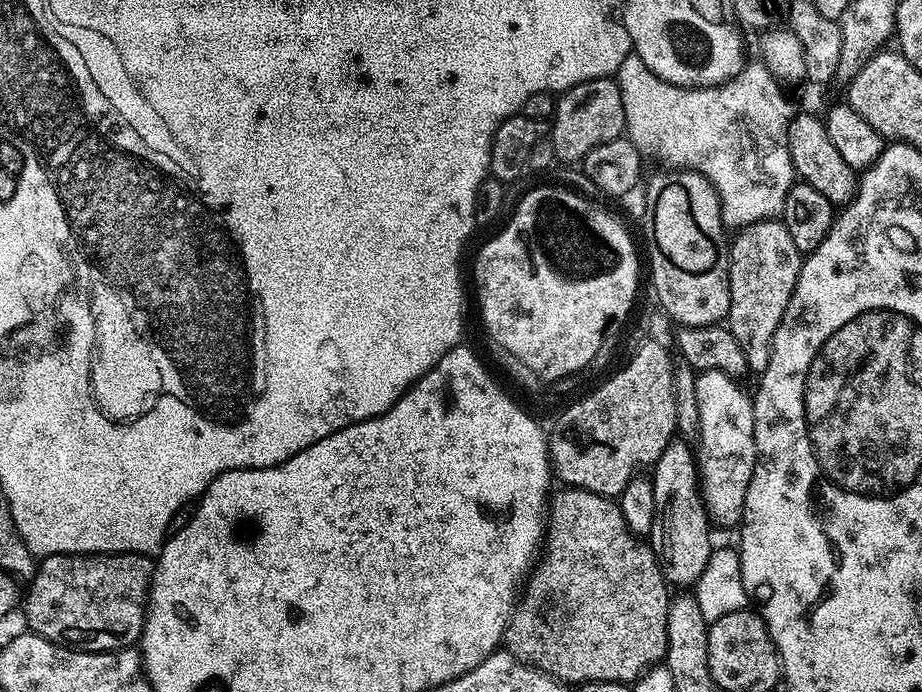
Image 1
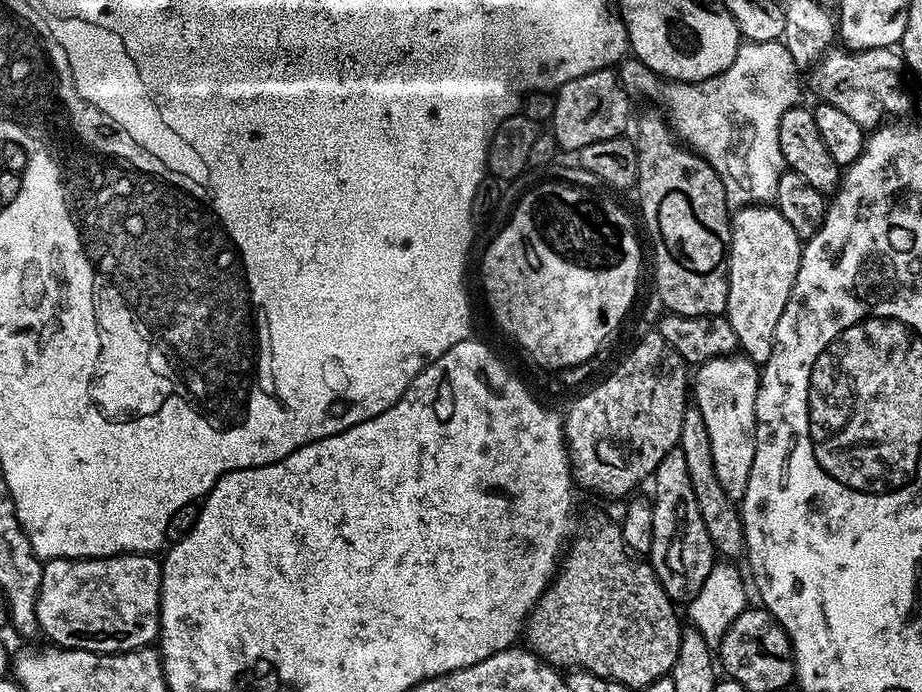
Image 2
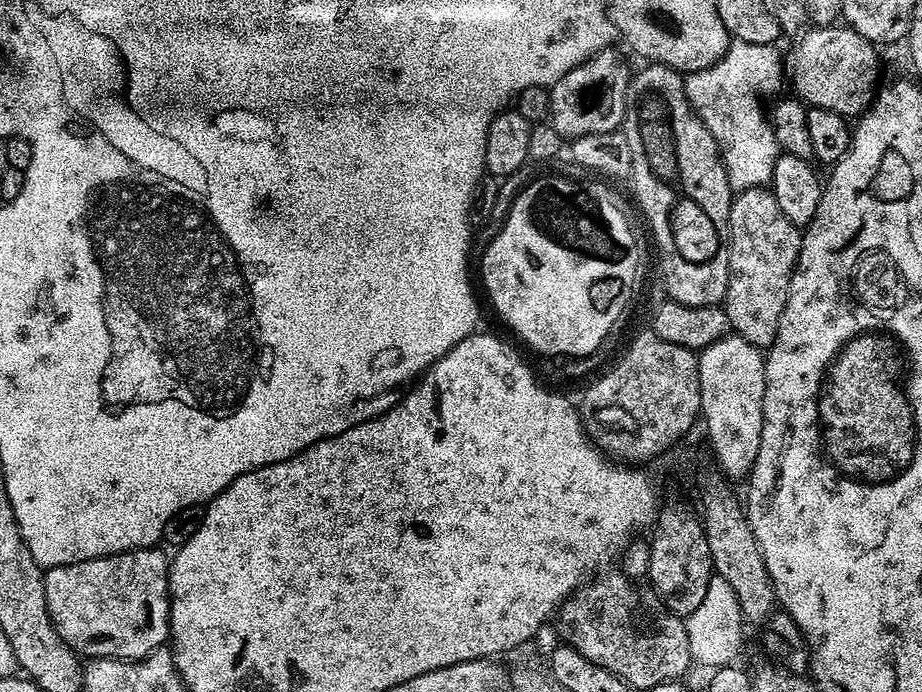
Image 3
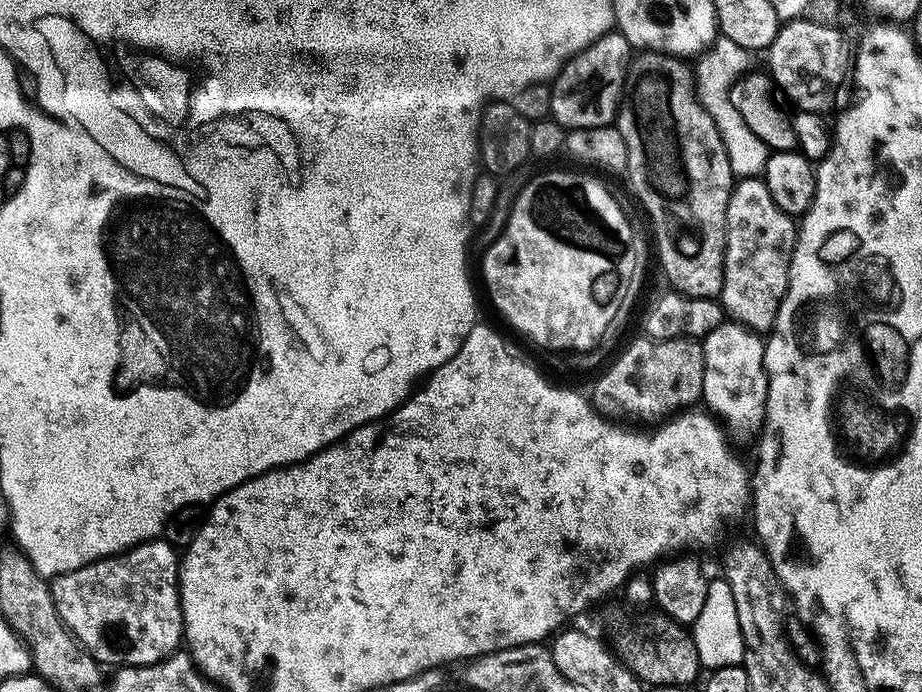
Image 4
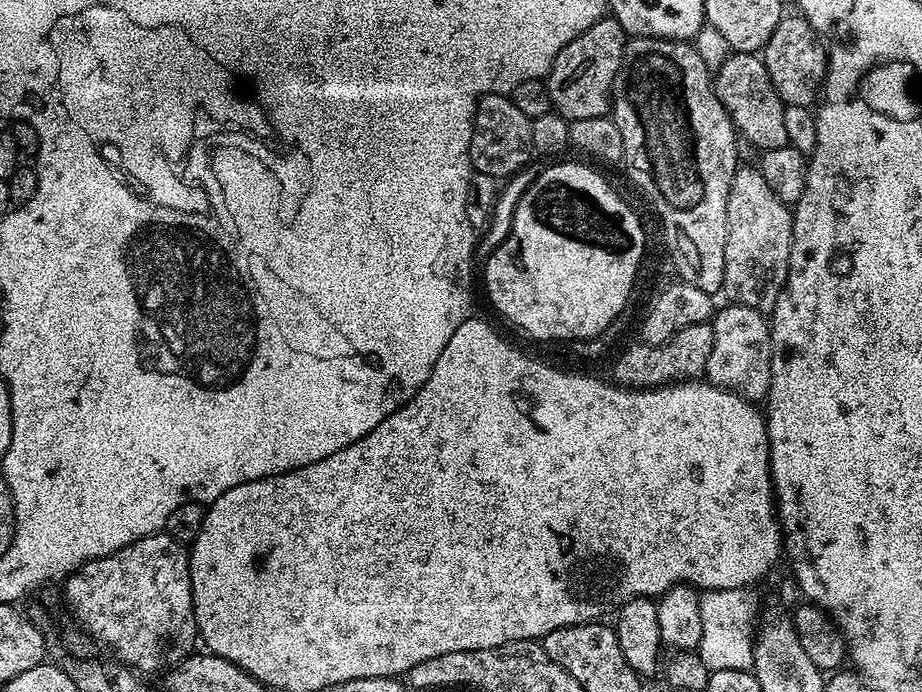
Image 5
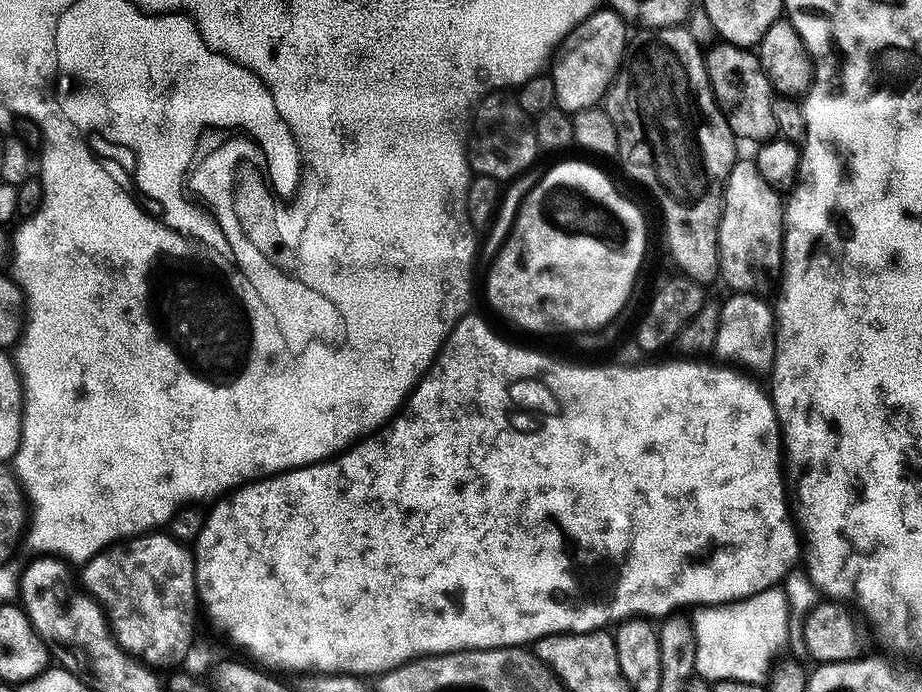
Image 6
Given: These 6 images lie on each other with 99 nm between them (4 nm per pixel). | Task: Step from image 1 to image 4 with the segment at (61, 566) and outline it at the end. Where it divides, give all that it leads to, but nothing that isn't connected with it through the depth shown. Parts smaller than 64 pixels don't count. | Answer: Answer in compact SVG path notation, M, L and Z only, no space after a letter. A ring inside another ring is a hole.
M157 538L137 544L118 556L104 556L78 570L55 577L51 581L54 606L65 627L85 651L107 666L142 666L157 664L181 647L184 638L184 617L180 594L181 557L167 540Z

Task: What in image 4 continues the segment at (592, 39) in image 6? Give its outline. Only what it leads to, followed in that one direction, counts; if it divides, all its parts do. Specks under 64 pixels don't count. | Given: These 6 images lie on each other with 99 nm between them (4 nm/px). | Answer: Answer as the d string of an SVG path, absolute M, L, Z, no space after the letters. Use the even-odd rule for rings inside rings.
M619 30L606 33L576 56L569 58L550 84L551 119L565 130L612 124L618 115L620 98L624 94L624 79L629 63L630 45Z

